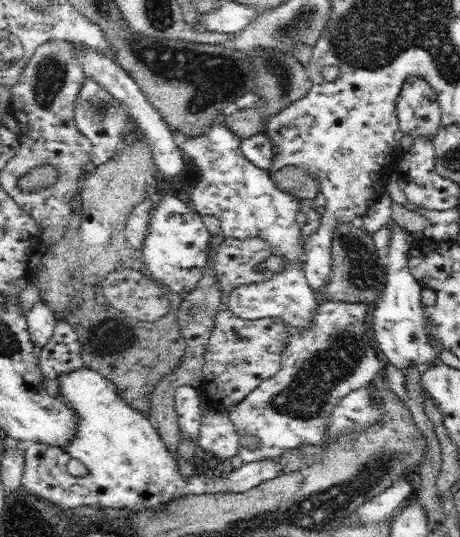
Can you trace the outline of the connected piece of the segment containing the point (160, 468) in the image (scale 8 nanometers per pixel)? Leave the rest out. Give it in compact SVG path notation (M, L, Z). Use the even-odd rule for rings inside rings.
M85 367L72 373L62 374L57 380L60 397L80 417L76 436L64 448L43 442L25 445L25 466L21 486L28 494L32 494L40 500L46 500L49 504L55 504L62 511L75 509L82 505L92 506L92 504L100 504L101 508L114 508L114 510L128 508L128 510L134 510L134 512L146 508L162 510L170 500L174 500L178 496L246 492L258 486L258 484L268 482L272 478L284 474L284 469L282 469L282 465L278 465L277 460L259 459L251 463L244 463L240 468L231 473L223 474L220 478L215 478L206 474L204 470L200 470L194 476L190 476L189 480L186 480L180 474L176 457L170 453L170 449L161 439L153 419L145 418L138 410L130 407L122 399L112 381ZM72 458L78 459L88 469L90 474L87 477L74 477L68 473L67 464Z

